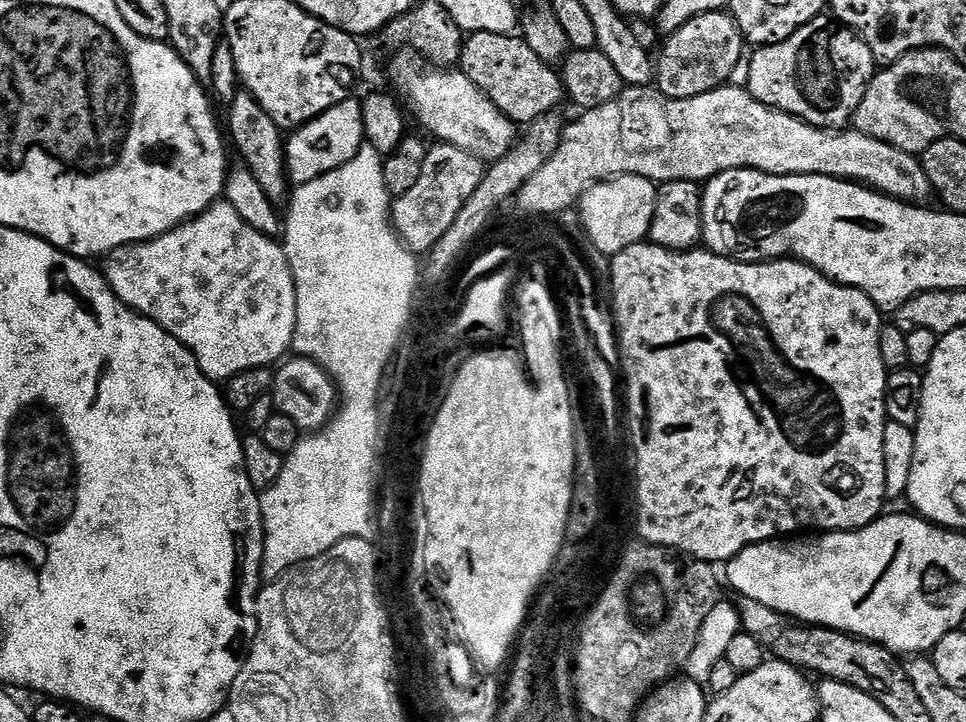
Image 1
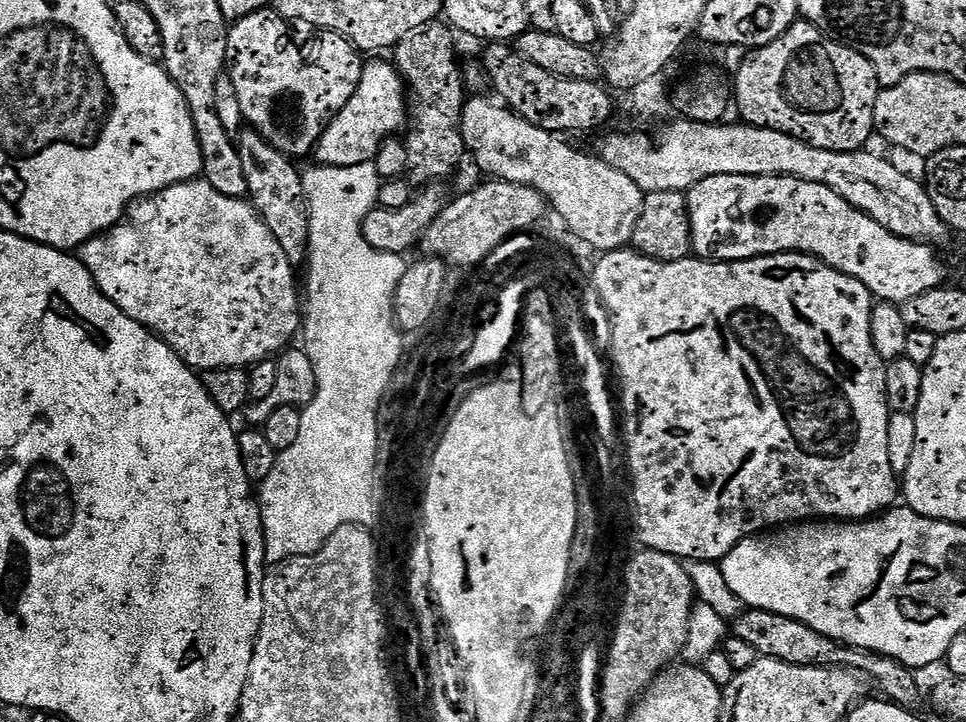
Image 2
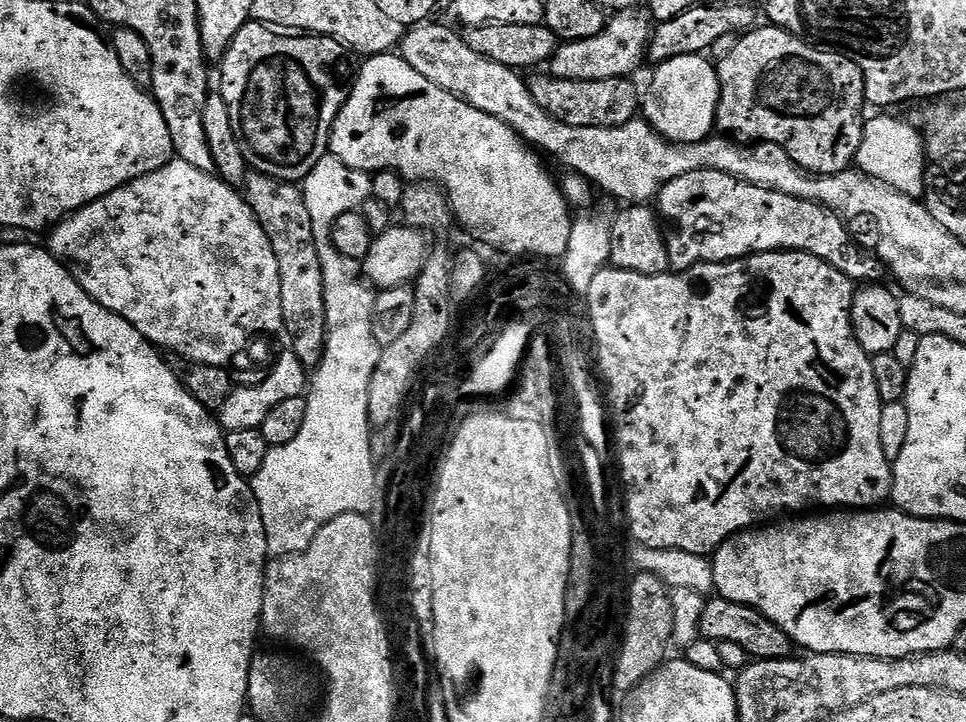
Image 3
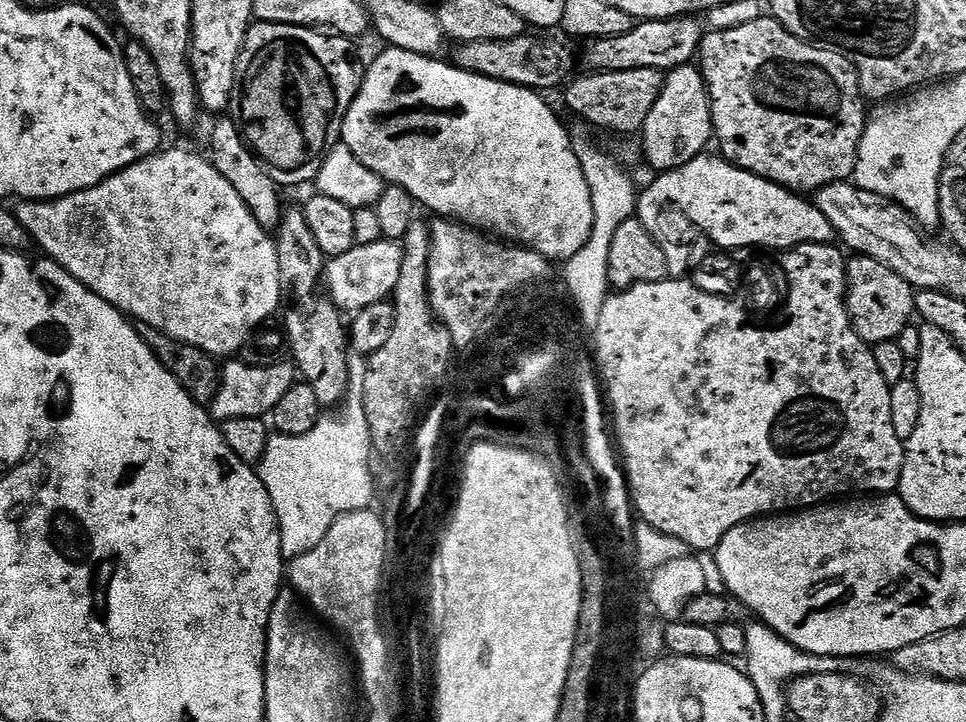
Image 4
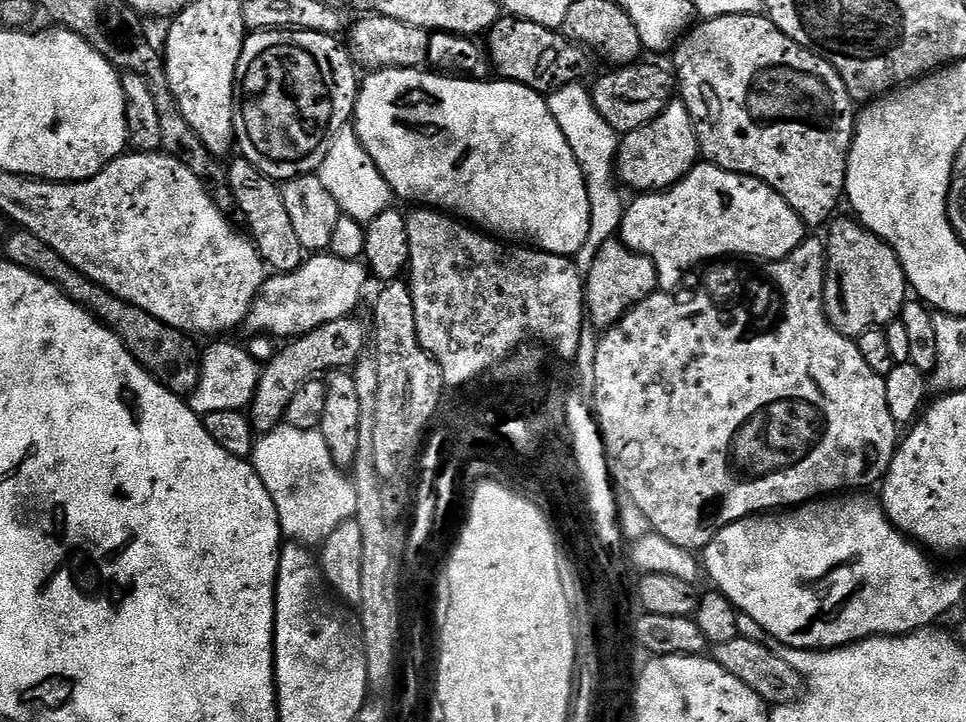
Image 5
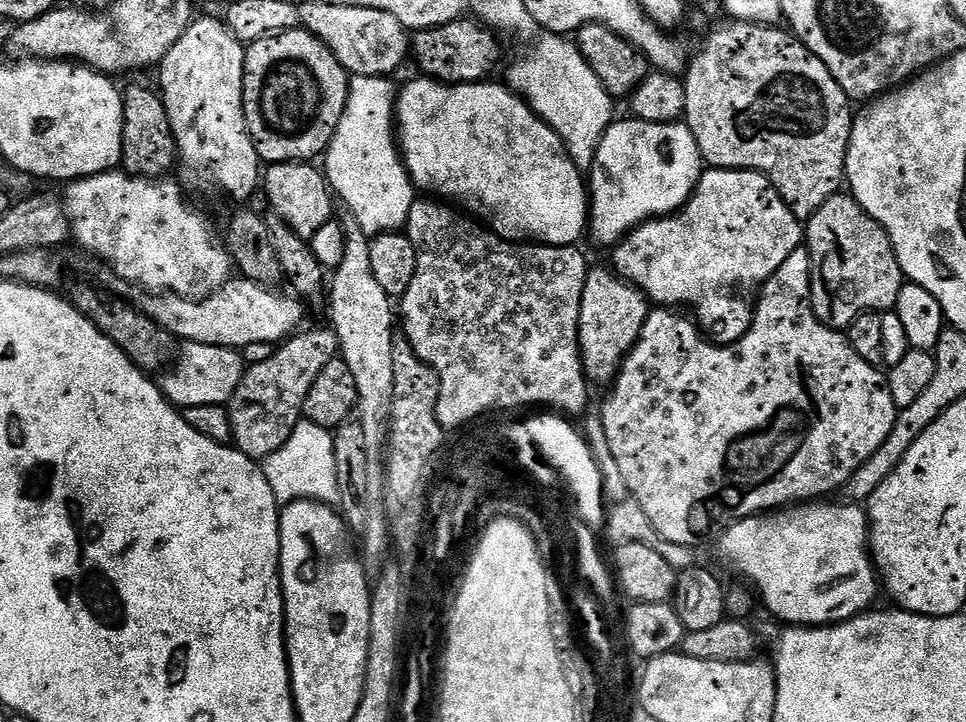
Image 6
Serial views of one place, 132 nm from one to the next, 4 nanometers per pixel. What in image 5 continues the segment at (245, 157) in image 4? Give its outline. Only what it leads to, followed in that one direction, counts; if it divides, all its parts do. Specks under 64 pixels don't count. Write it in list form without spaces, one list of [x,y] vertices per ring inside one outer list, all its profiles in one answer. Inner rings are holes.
[[[251,159],[236,160],[232,165],[227,165],[226,171],[235,207],[240,207],[241,214],[248,219],[247,235],[256,245],[265,265],[276,274],[298,270],[298,266],[305,262],[306,253],[302,241],[294,231],[290,214],[286,210],[286,202],[282,202],[281,185],[257,170]]]

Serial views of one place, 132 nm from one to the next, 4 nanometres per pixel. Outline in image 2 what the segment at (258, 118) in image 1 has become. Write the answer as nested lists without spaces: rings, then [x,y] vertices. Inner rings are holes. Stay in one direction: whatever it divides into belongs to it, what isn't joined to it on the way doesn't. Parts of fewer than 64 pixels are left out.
[[[251,126],[245,127],[239,133],[238,147],[242,158],[242,170],[246,170],[248,196],[252,207],[264,219],[270,234],[278,238],[282,246],[282,254],[286,254],[286,258],[293,266],[303,265],[308,258],[310,214],[301,169],[296,169],[292,165],[295,163],[289,157],[283,156]]]

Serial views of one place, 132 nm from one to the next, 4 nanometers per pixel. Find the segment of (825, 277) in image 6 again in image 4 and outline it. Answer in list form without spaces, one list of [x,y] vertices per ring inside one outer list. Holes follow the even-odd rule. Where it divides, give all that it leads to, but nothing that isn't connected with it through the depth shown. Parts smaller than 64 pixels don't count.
[[[863,254],[853,255],[847,261],[846,267],[846,303],[854,331],[869,346],[887,340],[899,341],[902,330],[909,327],[911,320],[908,319],[913,319],[916,311],[916,292],[912,284],[906,282],[906,278],[902,278],[894,270],[882,266],[882,262]]]

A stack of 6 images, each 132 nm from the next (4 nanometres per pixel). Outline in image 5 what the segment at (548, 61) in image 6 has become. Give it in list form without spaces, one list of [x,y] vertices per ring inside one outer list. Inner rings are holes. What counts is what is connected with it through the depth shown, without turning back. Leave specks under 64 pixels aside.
[[[577,82],[562,86],[557,92],[547,97],[550,110],[560,126],[562,134],[566,134],[566,142],[574,150],[578,158],[578,166],[582,166],[582,174],[586,178],[586,190],[590,198],[590,234],[586,238],[586,246],[578,254],[581,265],[588,266],[594,262],[599,247],[619,233],[620,223],[624,217],[626,196],[623,196],[618,183],[616,155],[620,153],[621,137],[612,129],[610,122],[598,114],[592,101],[591,91]]]

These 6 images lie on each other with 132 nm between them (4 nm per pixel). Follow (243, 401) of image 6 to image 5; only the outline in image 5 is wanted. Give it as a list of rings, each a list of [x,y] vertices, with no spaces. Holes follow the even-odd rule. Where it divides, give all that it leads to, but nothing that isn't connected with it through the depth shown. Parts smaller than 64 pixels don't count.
[[[355,315],[343,316],[310,330],[305,336],[289,339],[285,343],[288,345],[268,365],[263,365],[258,390],[250,405],[250,419],[257,433],[272,432],[284,424],[286,408],[306,382],[317,379],[321,374],[348,370],[359,364],[365,355],[364,347],[370,344],[370,328],[356,319]]]

